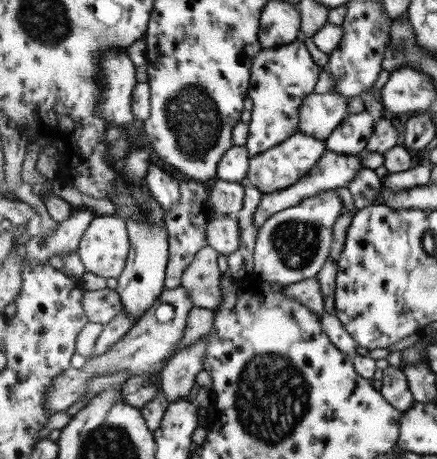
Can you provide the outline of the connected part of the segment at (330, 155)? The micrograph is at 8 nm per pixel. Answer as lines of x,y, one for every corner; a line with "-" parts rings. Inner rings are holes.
333,151
326,152
326,156
322,156
322,160
311,170
310,174
300,178
292,186
273,193
263,193
260,206
255,214
255,223
260,228
273,214
287,208
297,207
306,198
316,196
324,191
348,186
348,181
362,170
363,163
364,153
348,157

